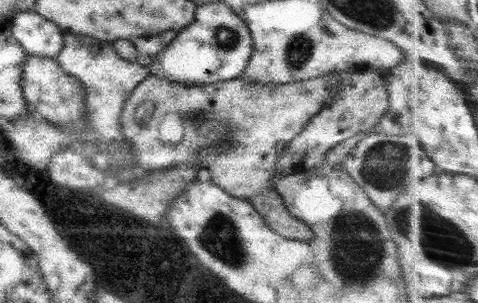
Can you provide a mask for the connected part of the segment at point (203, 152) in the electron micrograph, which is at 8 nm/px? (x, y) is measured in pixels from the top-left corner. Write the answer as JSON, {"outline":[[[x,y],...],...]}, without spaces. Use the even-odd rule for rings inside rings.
{"outline":[[[332,73],[290,82],[290,84],[256,84],[239,77],[194,86],[150,74],[136,85],[130,97],[124,101],[124,107],[120,113],[120,132],[124,134],[124,138],[128,138],[130,148],[142,169],[167,169],[194,159],[204,161],[206,163],[204,177],[210,179],[227,194],[250,202],[271,230],[283,238],[307,241],[313,238],[312,230],[289,214],[283,199],[274,190],[269,190],[269,184],[279,166],[285,145],[302,132],[310,118],[316,116],[324,106],[332,102],[336,92],[338,92],[338,79]],[[166,114],[178,114],[180,118],[186,120],[186,132],[180,144],[166,144],[158,140],[158,120],[162,120],[162,116]]]}

